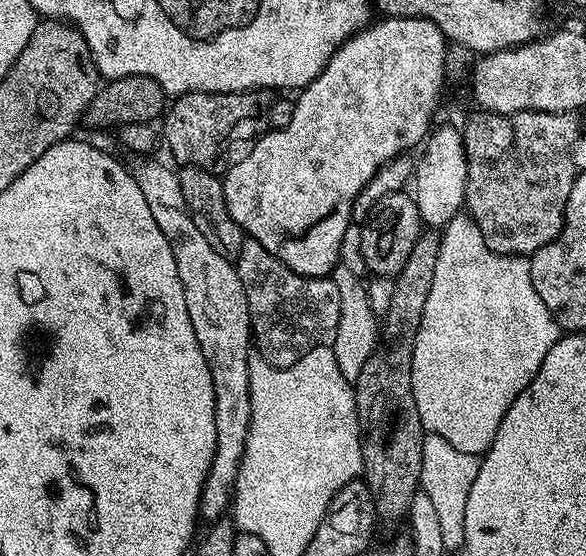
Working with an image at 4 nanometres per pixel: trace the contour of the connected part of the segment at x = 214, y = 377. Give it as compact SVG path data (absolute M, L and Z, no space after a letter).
M137 156L132 159L131 173L135 184L143 191L147 199L147 208L151 208L151 217L163 236L167 236L167 244L171 244L171 256L175 256L175 268L179 268L179 284L183 284L183 296L187 296L187 316L191 316L191 324L195 328L195 340L199 340L199 348L203 352L203 360L207 360L207 368L211 372L211 384L215 388L215 456L211 460L211 468L207 472L207 480L203 480L201 508L199 511L206 523L212 524L230 509L233 500L235 480L239 476L239 464L243 456L243 448L247 440L247 432L251 424L251 394L248 392L248 370L251 359L251 327L249 309L247 308L247 292L243 292L243 280L239 280L236 265L230 259L219 256L206 238L195 228L191 216L185 211L183 188L179 188L179 176L172 165L164 166L161 162L152 162L149 156Z

